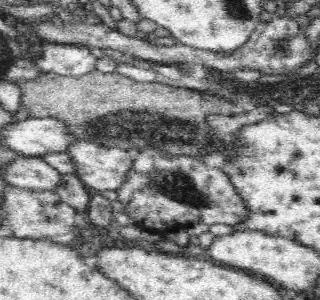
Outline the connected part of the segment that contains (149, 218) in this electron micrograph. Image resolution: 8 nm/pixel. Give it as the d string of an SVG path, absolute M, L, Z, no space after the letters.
M154 150L140 151L135 156L135 170L126 185L117 190L119 201L137 225L161 235L191 224L215 224L236 227L247 223L254 209L235 187L231 176L222 168L208 166L204 161L179 156L168 159Z

